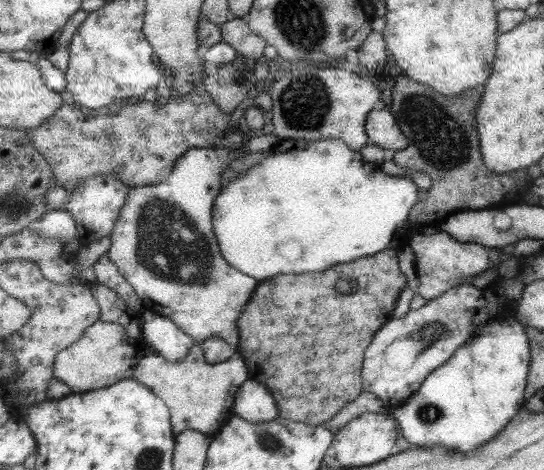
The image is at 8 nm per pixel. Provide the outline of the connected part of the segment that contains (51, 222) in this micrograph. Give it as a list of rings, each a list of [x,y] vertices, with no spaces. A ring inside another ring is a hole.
[[[49,210],[49,213],[36,224],[35,230],[44,237],[57,239],[67,245],[73,239],[78,238],[80,230],[71,212],[65,210]]]

